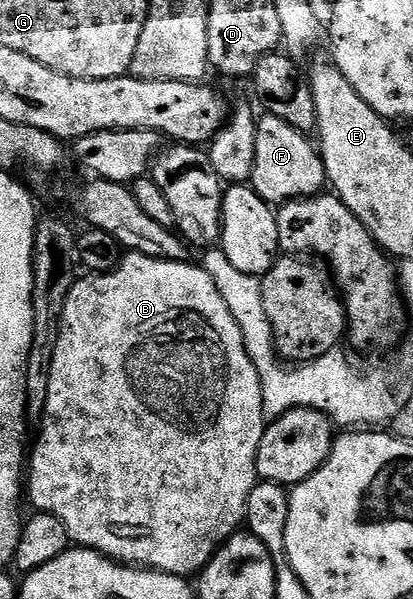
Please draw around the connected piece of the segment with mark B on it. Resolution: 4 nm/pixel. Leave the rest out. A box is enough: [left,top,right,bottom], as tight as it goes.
[25,253,269,577]

